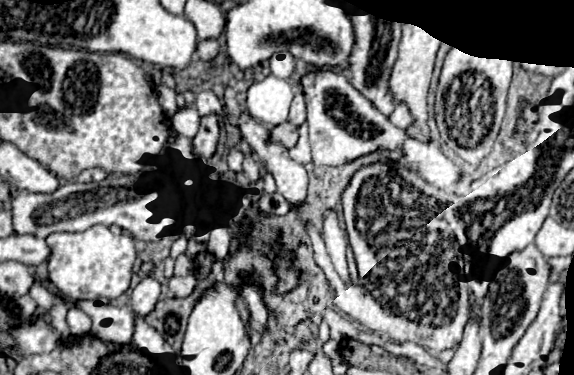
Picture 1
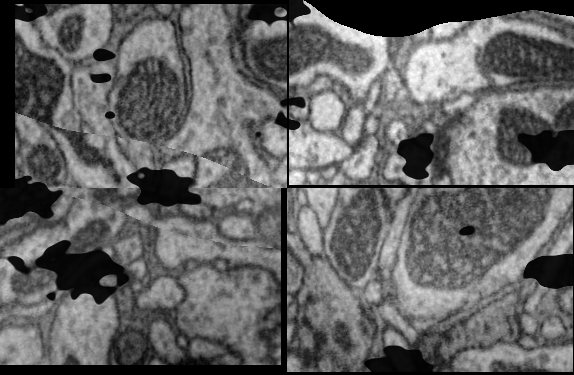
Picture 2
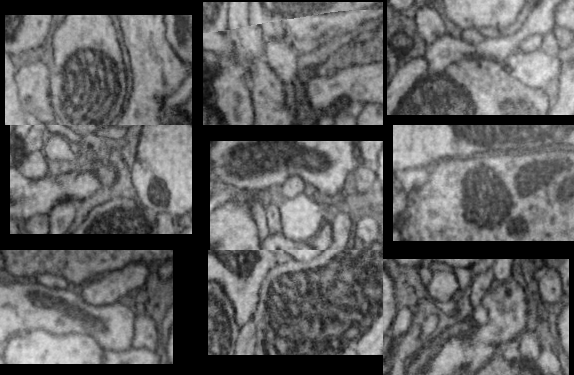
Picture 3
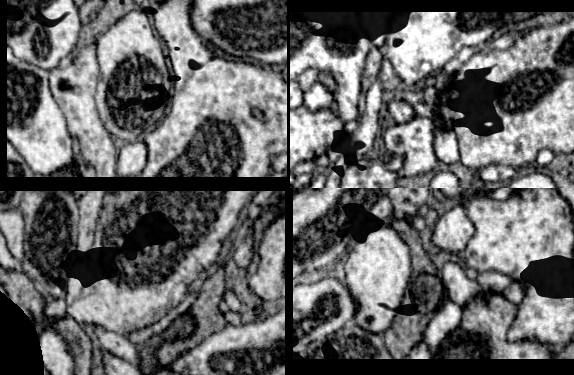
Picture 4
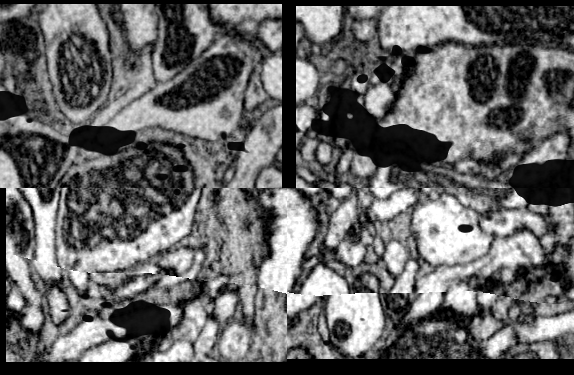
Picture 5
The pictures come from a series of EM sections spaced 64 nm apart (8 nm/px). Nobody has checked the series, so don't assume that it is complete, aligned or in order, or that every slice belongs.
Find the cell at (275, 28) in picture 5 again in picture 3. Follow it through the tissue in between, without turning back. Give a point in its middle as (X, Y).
(294, 187)

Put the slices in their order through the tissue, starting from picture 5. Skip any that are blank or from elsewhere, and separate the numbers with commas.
5, 1, 3, 2, 4

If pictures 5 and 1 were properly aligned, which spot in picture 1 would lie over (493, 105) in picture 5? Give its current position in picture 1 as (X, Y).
(69, 110)

